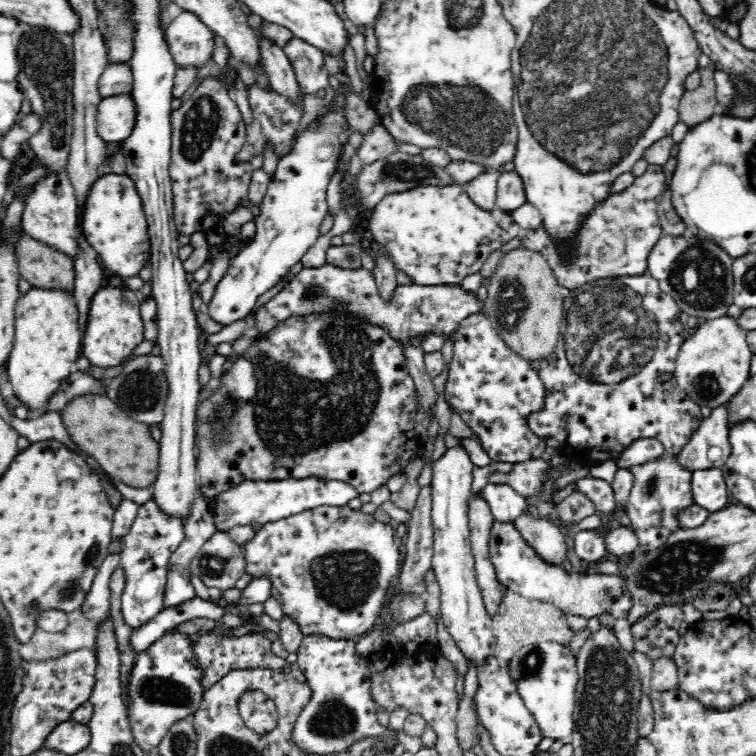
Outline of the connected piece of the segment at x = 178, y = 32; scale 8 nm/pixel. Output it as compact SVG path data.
M183 10L164 28L165 41L174 62L180 68L197 68L212 57L215 33L198 15Z

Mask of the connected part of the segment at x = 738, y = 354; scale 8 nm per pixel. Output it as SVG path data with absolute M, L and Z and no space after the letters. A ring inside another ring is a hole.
M726 315L703 320L682 342L676 358L674 378L679 388L686 391L698 406L718 408L738 394L749 379L752 355L746 330L739 327L736 319Z

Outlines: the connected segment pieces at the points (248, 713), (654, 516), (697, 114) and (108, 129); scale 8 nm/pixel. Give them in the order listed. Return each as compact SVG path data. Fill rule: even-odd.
M248 691L239 701L243 722L258 734L268 734L277 725L275 703L260 691Z
M665 455L658 460L650 460L648 464L638 464L630 467L634 474L633 487L626 504L626 513L631 520L630 528L638 537L640 553L652 552L662 547L662 543L677 531L680 527L677 514L686 507L694 504L693 492L691 489L692 471L682 468L674 455Z
M710 68L699 70L701 86L694 91L686 91L680 102L679 121L690 128L717 114L716 82Z
M131 94L104 98L97 110L97 132L105 142L124 143L134 131L137 113Z

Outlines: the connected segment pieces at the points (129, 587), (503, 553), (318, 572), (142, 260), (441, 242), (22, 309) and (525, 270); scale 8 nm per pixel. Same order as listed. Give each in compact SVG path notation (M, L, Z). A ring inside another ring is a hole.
M154 498L140 505L130 530L124 537L120 567L126 584L121 596L121 614L124 623L134 630L153 620L164 608L168 563L171 555L184 540L184 523L180 517L166 515Z
M498 520L493 522L489 552L498 581L507 589L525 598L548 603L565 615L591 619L606 613L615 619L628 619L633 603L626 582L621 576L597 574L591 571L567 572L562 566L549 564L522 538L513 523Z
M324 505L310 509L309 511L299 512L285 519L275 520L263 524L257 529L255 535L243 544L244 563L246 563L246 574L252 579L268 577L272 583L271 596L274 597L282 607L284 615L293 619L302 630L304 637L311 635L323 635L330 639L359 639L368 634L374 627L380 626L383 622L383 616L386 614L386 606L389 602L392 588L397 584L401 574L401 565L403 564L403 547L398 547L394 541L395 527L389 523L376 520L373 514L364 513L361 509L352 509L348 505L330 506Z
M101 174L90 188L82 219L81 232L96 251L105 272L130 278L137 276L149 262L151 244L147 219L135 182L128 175Z
M458 184L442 188L430 185L385 196L374 208L369 228L373 240L379 242L391 255L395 268L405 272L412 283L424 286L461 284L466 276L479 272L491 252L522 234L511 212L499 208L487 212L479 208Z
M31 287L26 294L18 297L14 314L15 339L7 362L8 378L12 384L14 396L20 399L21 404L30 410L44 414L48 411L47 400L58 390L62 380L73 372L73 362L79 357L83 336L78 327L78 307L74 301L74 293L58 288Z
M514 248L502 255L487 285L481 313L493 325L504 343L521 358L530 362L552 356L562 338L562 319L567 305L560 294L562 286L541 252Z

